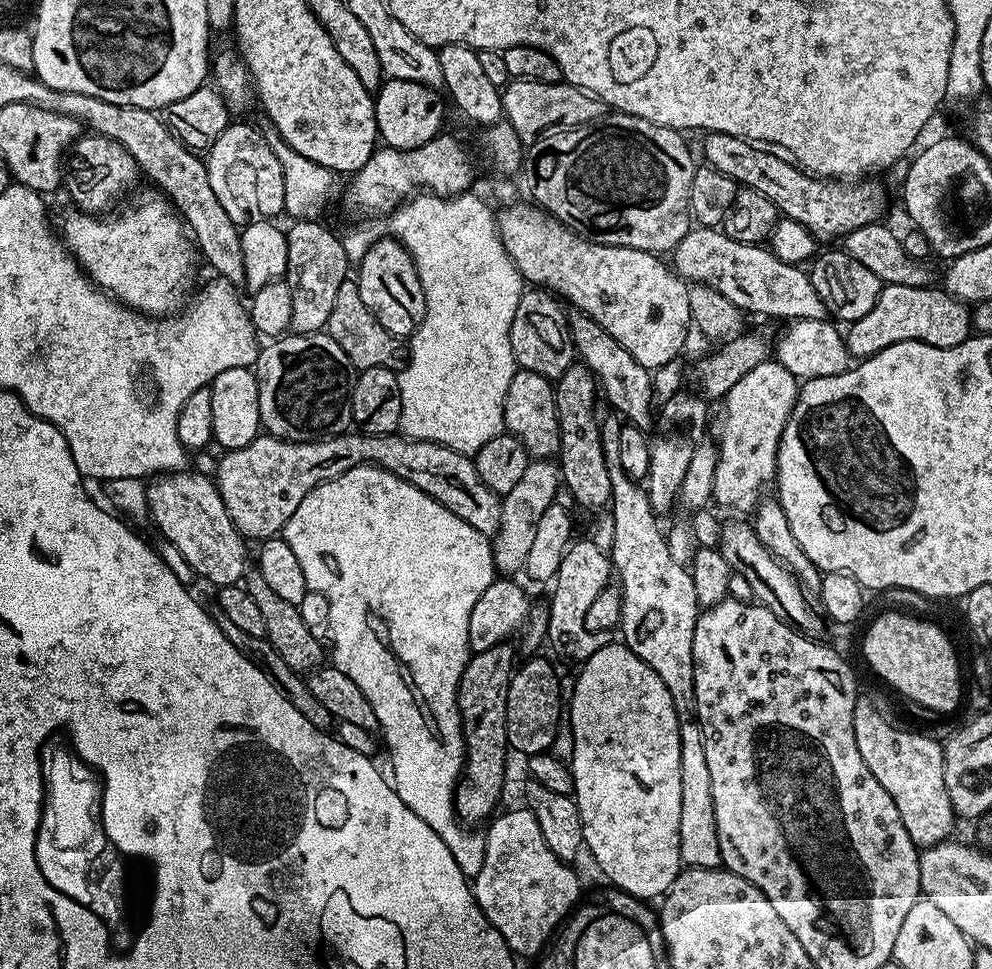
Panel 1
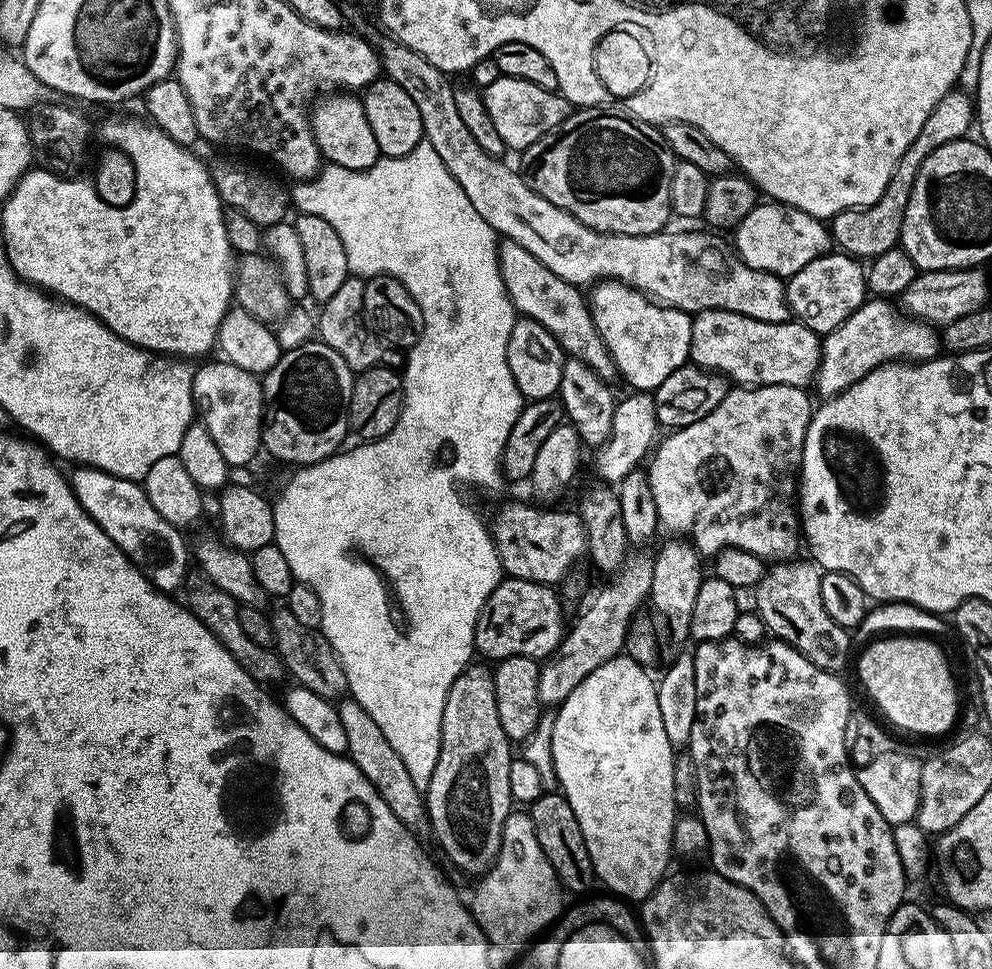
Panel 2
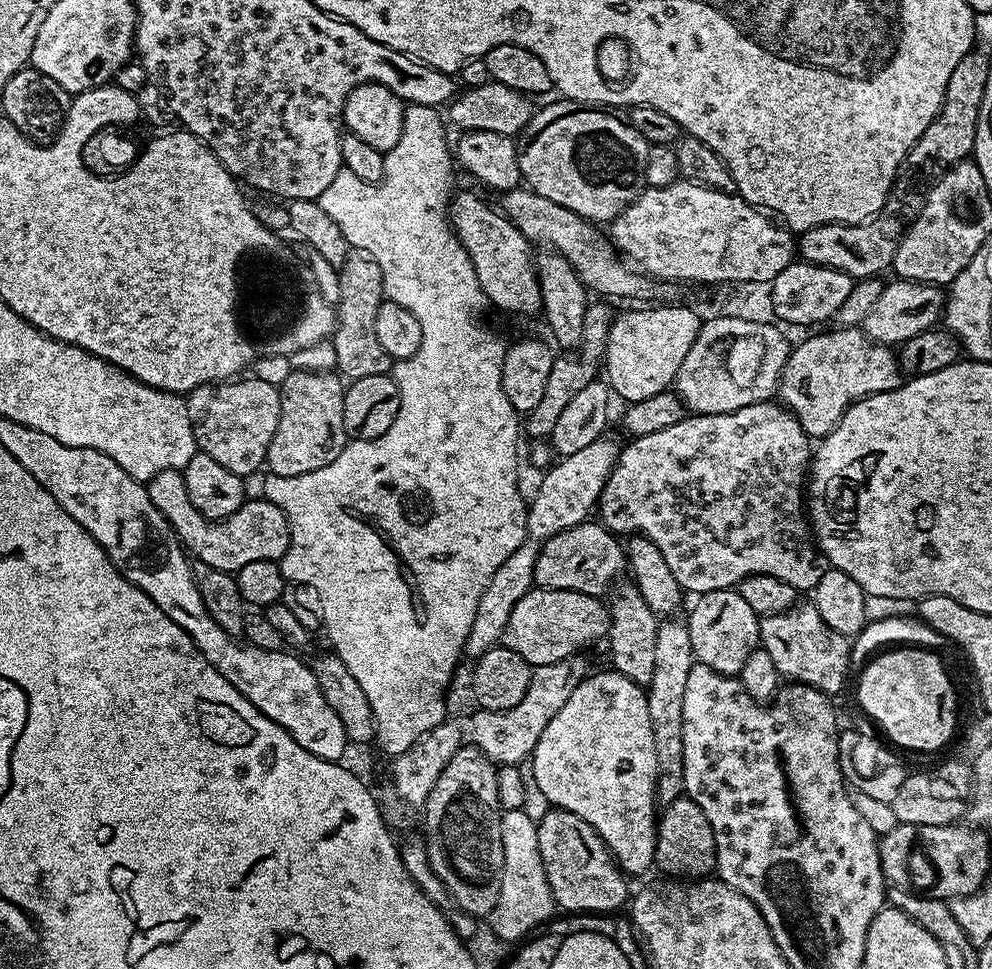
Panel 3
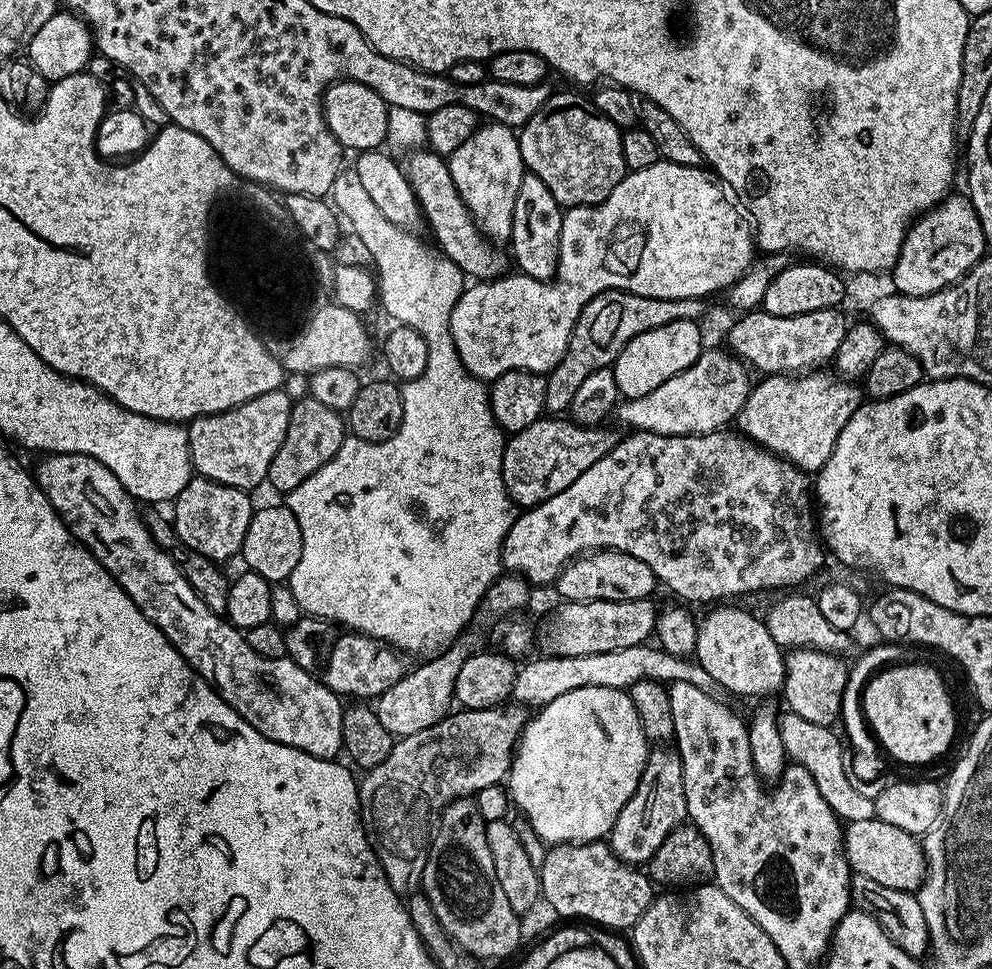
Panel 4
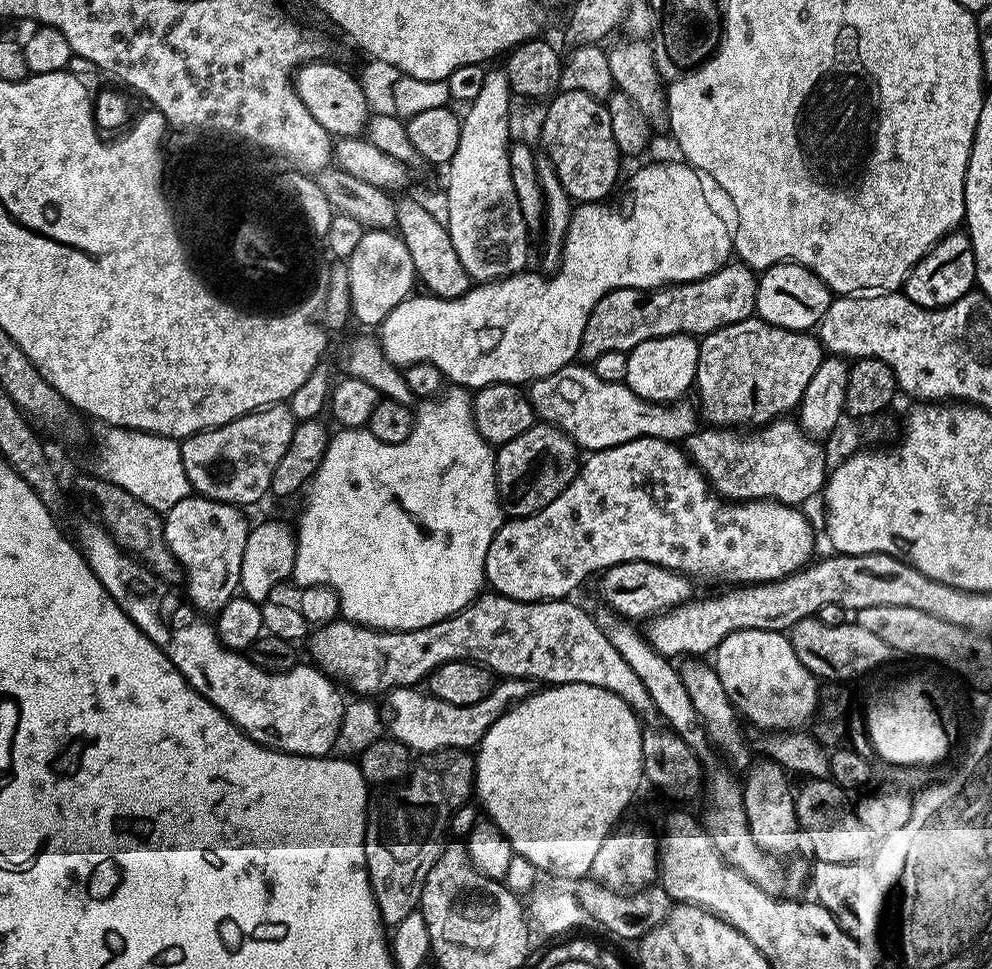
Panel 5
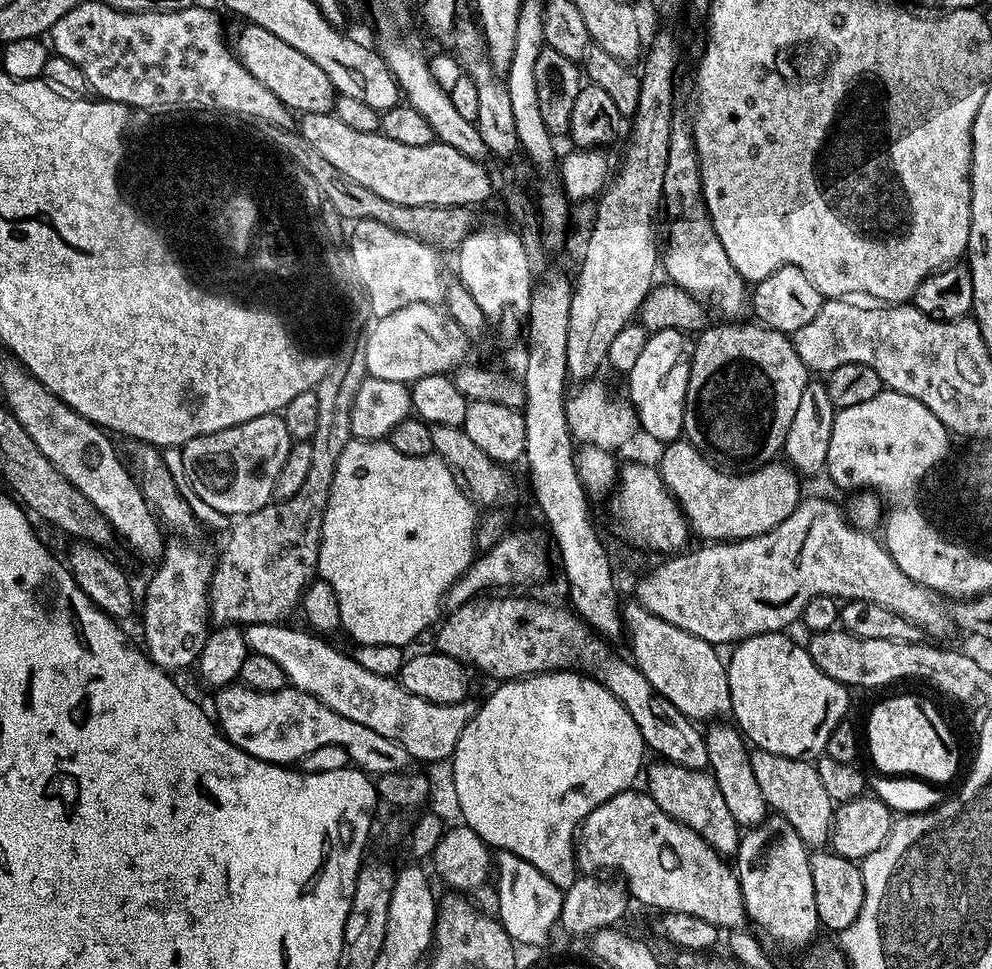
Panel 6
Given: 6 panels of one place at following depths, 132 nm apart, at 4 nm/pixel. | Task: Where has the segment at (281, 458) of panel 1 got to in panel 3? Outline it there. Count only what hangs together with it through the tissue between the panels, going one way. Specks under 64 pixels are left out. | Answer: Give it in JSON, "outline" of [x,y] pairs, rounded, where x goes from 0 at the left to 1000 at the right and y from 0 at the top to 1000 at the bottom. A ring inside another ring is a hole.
{"outline":[[[590,539],[567,547],[558,551],[552,557],[547,558],[544,571],[540,573],[540,583],[538,584],[539,606],[557,607],[558,609],[579,609],[587,613],[608,616],[616,608],[617,604],[626,598],[625,589],[628,591],[631,586],[631,566],[625,561],[620,552],[609,544],[608,540]]]}

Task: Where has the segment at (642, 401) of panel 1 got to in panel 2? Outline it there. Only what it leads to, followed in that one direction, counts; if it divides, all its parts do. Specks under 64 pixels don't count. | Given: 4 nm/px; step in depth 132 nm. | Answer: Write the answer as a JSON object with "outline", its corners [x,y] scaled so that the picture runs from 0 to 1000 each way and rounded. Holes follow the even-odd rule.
{"outline":[[[505,247],[504,253],[504,282],[506,291],[510,295],[510,303],[516,310],[521,323],[525,327],[542,332],[558,345],[558,349],[565,358],[576,368],[585,370],[595,378],[606,391],[617,394],[622,391],[621,375],[603,341],[597,331],[597,319],[582,294],[571,291],[571,287],[563,287],[558,279],[546,275],[534,258],[522,254],[522,250]]]}

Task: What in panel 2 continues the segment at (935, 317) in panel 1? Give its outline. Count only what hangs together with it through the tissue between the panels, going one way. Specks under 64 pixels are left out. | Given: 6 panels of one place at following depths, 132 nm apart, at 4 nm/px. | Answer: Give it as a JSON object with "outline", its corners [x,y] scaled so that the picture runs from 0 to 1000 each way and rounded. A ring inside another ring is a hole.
{"outline":[[[875,308],[871,314],[849,336],[845,336],[840,343],[830,348],[827,357],[827,377],[823,383],[821,400],[828,405],[828,410],[834,411],[845,408],[853,402],[861,394],[873,390],[885,378],[900,374],[930,374],[942,372],[949,366],[949,344],[938,333],[924,329],[922,326],[912,324],[904,315],[903,318],[898,309]]]}

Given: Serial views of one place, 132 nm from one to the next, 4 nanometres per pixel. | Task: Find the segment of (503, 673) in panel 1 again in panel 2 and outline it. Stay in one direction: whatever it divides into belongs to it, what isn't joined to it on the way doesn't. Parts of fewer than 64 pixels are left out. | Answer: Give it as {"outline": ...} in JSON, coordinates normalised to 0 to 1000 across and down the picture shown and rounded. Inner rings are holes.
{"outline":[[[477,683],[468,690],[458,708],[450,716],[450,729],[446,729],[446,757],[444,777],[438,791],[438,799],[431,805],[429,833],[434,862],[440,862],[446,878],[452,882],[457,897],[473,906],[483,906],[494,899],[506,869],[506,852],[518,837],[514,815],[514,791],[518,781],[517,765],[506,753],[506,741],[502,741],[502,720],[498,716],[497,690],[487,684]]]}

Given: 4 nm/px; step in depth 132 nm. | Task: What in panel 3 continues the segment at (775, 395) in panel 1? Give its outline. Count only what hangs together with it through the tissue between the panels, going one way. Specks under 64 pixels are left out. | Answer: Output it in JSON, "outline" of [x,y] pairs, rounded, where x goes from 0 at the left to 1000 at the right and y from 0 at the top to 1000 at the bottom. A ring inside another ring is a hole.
{"outline":[[[767,415],[748,419],[748,423],[740,423],[732,427],[707,429],[691,428],[690,432],[679,436],[679,440],[671,440],[671,444],[659,444],[659,448],[651,448],[634,453],[625,463],[625,472],[621,474],[619,485],[611,497],[605,511],[603,533],[610,545],[618,551],[644,551],[655,555],[663,568],[667,568],[667,576],[671,576],[671,584],[679,588],[679,596],[683,596],[685,606],[694,613],[705,613],[716,609],[742,607],[746,600],[760,592],[772,592],[784,596],[788,601],[796,601],[803,612],[815,613],[821,605],[825,605],[825,596],[829,596],[833,582],[829,571],[821,556],[816,534],[813,531],[813,492],[817,487],[817,476],[820,463],[815,463],[816,447],[804,436],[804,431],[785,415]]]}

